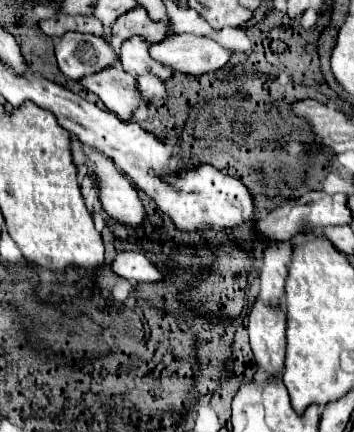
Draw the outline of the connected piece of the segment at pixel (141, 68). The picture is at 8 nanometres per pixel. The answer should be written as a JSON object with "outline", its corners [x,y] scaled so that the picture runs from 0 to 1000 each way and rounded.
{"outline":[[[379,81],[373,90],[362,90],[339,118],[339,150],[350,155],[350,164],[373,169],[373,174],[435,169],[441,178],[452,178],[463,188],[480,183],[492,174],[492,164],[480,155],[463,155],[458,146],[441,146],[418,127],[418,109],[424,109],[424,100],[407,86]]]}

